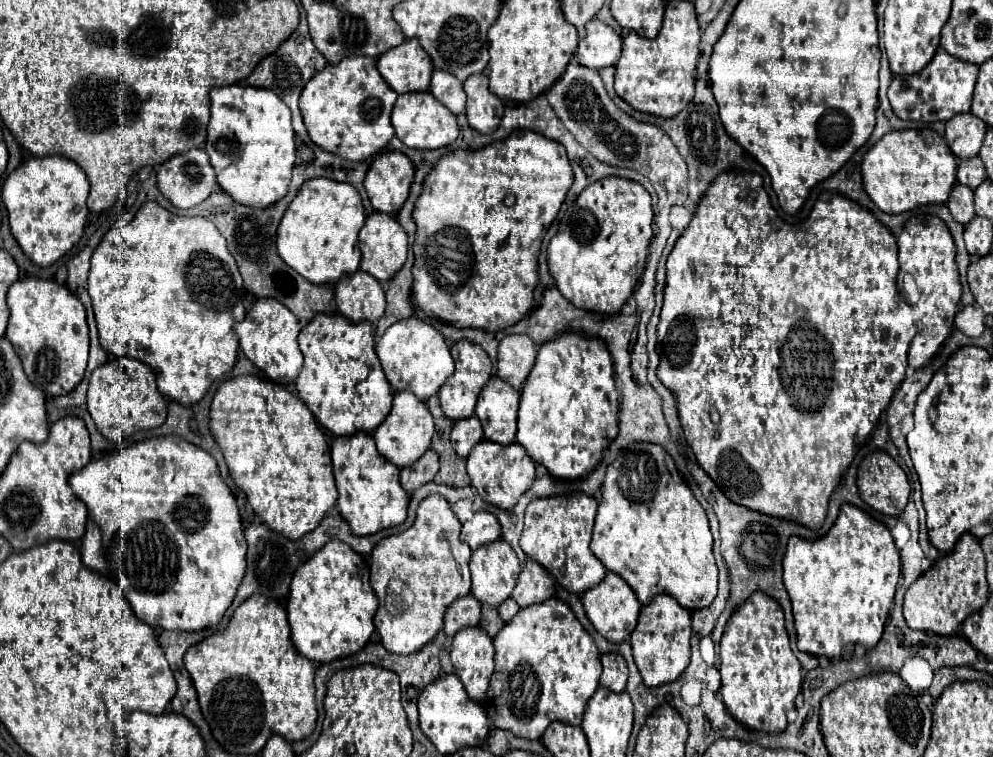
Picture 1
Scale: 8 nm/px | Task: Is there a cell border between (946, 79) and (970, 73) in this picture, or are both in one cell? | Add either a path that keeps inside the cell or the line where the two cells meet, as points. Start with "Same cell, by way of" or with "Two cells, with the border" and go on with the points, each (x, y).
Same cell, by way of (958, 64)

